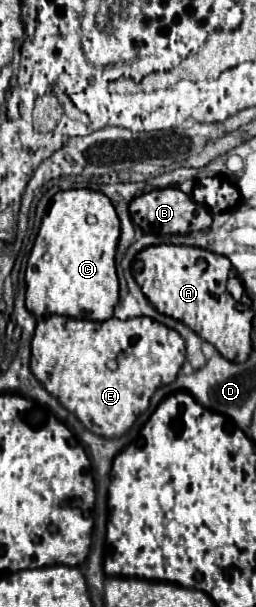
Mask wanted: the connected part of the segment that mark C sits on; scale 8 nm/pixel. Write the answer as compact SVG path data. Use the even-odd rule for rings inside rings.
M89 188L57 192L29 256L25 272L27 310L35 316L61 314L95 322L113 318L113 308L119 302L115 272L119 234L117 212L103 192ZM91 216L95 224L89 224Z

